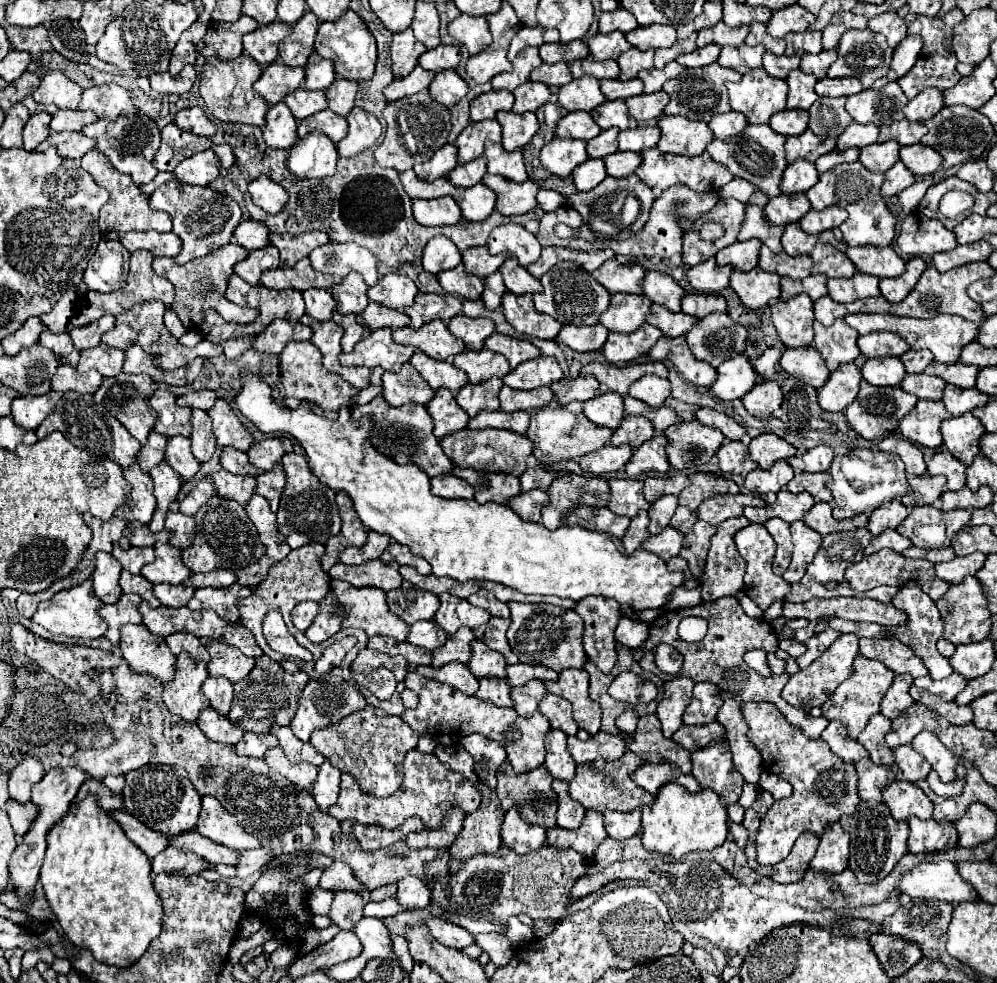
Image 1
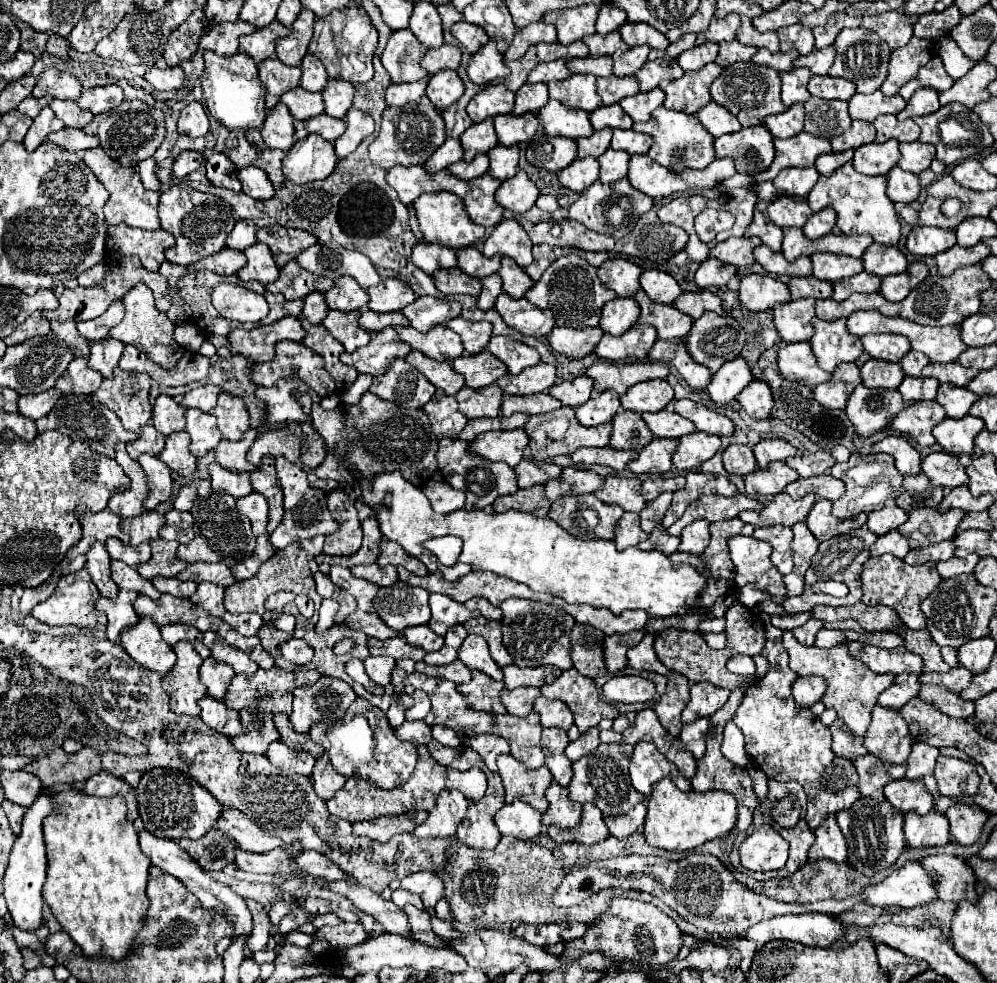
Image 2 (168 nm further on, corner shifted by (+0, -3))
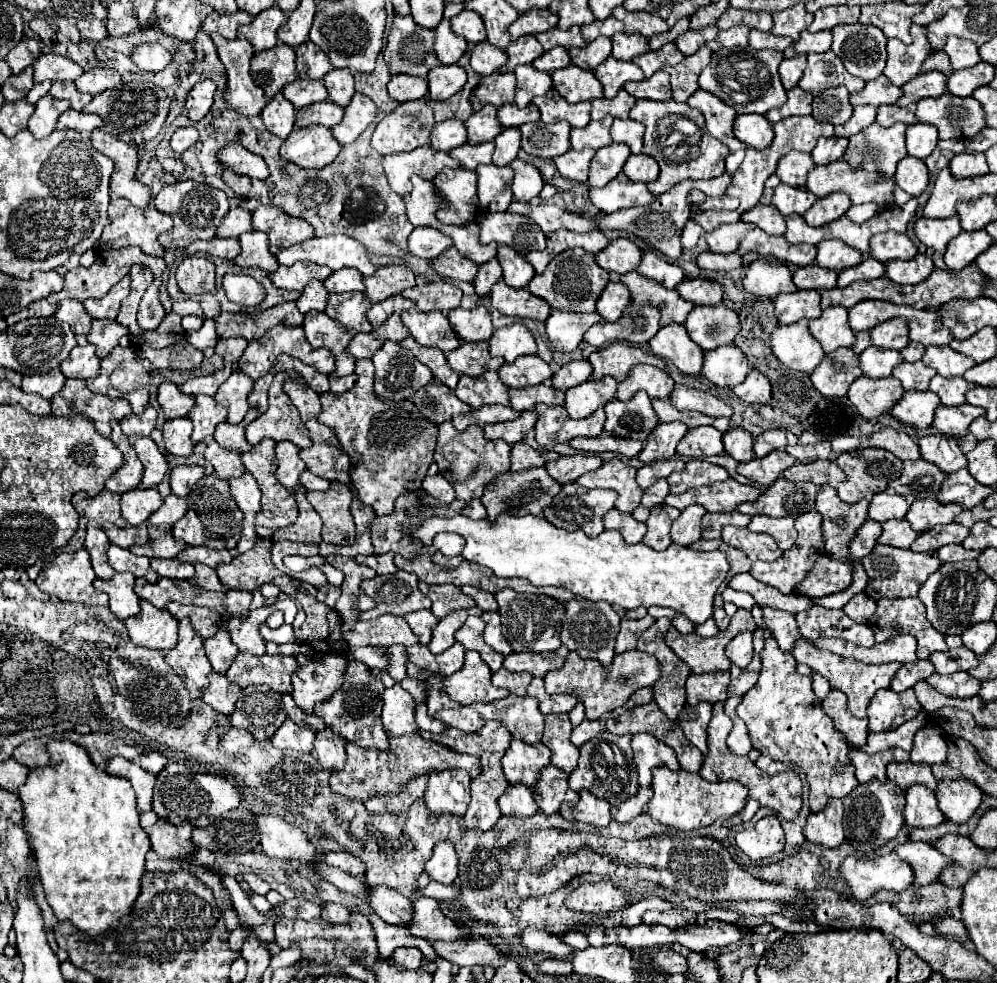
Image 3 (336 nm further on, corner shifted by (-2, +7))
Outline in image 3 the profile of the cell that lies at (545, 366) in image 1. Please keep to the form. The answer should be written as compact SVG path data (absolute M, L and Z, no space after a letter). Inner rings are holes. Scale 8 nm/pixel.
M527 355L519 357L515 363L505 363L499 369L499 377L507 387L531 387L545 383L551 379L553 369L539 357L539 355Z

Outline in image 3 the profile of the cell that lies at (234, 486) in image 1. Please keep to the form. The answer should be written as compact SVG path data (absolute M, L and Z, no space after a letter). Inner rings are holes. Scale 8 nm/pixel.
M215 441L207 445L205 449L205 459L215 467L215 475L219 479L231 479L231 477L241 477L247 469L241 461L239 451L229 451L219 447Z

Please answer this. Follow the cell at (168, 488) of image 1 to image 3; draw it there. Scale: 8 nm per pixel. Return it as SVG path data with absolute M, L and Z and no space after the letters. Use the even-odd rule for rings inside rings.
M129 437L129 441L135 447L141 463L145 467L141 487L143 489L157 487L165 479L165 475L169 471L165 455L161 453L161 449L157 447L157 443L151 437Z

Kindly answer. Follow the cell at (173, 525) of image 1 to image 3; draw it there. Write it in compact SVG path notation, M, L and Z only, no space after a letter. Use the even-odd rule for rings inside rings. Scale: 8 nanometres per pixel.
M169 495L169 497L165 497L165 503L161 505L161 509L157 513L153 513L149 523L153 523L153 525L175 525L185 515L187 515L187 501L181 497Z

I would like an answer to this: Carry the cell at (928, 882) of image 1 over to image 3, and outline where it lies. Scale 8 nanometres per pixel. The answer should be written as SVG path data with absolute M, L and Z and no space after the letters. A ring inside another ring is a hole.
M895 853L883 855L877 859L857 859L857 857L847 857L845 863L841 865L841 875L851 887L853 897L871 897L877 891L905 891L913 885L913 867L899 859Z

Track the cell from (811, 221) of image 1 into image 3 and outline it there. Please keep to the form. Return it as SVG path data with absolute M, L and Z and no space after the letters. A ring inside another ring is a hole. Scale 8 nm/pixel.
M833 193L829 197L817 199L817 203L805 213L805 221L811 227L823 227L835 219L839 219L851 207L849 197L843 193Z

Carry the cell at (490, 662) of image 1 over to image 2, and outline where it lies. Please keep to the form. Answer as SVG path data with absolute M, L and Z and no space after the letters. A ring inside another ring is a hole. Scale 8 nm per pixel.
M467 635L467 639L459 647L459 659L469 667L487 673L495 681L503 681L501 667L491 659L487 641L479 635Z

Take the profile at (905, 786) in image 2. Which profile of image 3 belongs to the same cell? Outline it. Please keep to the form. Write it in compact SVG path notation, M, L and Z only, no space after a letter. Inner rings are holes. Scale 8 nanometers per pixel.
M889 763L887 765L887 777L889 781L893 781L897 787L901 787L903 791L909 789L911 785L925 785L931 791L937 789L937 779L931 773L929 765L917 765L917 763Z

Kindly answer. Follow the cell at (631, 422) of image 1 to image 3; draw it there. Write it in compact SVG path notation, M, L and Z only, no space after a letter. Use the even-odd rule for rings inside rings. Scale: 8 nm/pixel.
M635 393L631 401L609 401L605 405L607 421L605 431L617 437L629 437L645 441L653 427L659 423L651 407L651 399L647 393Z

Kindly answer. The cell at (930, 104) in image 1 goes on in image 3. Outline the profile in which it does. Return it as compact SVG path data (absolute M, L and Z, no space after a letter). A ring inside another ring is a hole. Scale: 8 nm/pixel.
M929 71L929 73L917 75L913 81L909 81L903 87L903 97L901 97L901 101L897 101L897 105L907 107L909 103L917 103L925 97L941 97L947 89L945 83L947 83L947 77L939 71Z

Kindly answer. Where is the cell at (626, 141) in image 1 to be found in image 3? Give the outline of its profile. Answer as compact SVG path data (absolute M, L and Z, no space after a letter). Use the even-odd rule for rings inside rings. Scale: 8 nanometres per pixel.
M615 119L611 125L611 137L615 143L629 145L631 153L641 153L643 129L645 127L635 119Z

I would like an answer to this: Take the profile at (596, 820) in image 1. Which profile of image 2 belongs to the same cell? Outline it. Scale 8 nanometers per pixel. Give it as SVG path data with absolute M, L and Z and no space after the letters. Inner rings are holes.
M591 803L583 805L583 815L577 827L573 829L559 829L559 827L549 827L547 829L549 837L555 843L567 843L567 841L579 841L585 845L593 845L609 837L609 829L603 821L603 813L595 809Z

